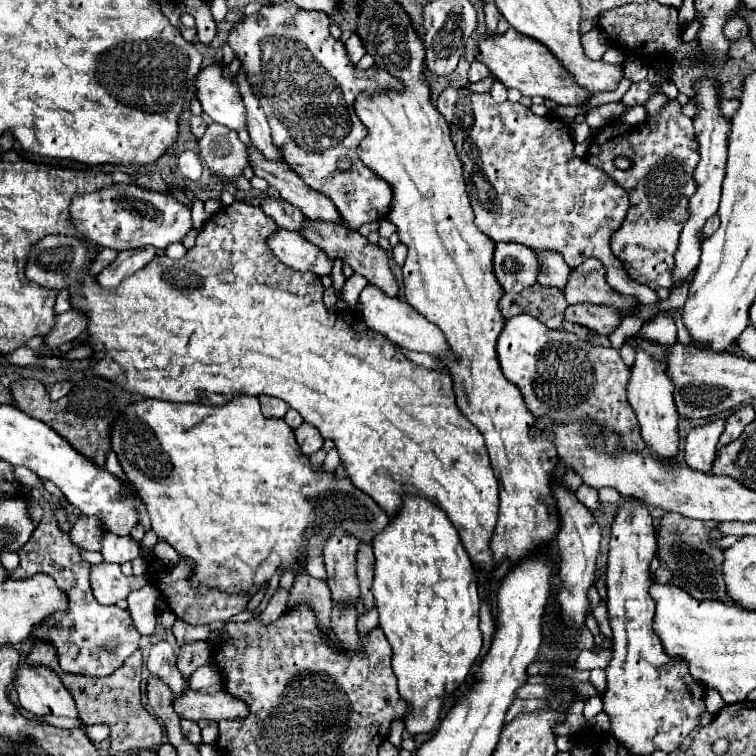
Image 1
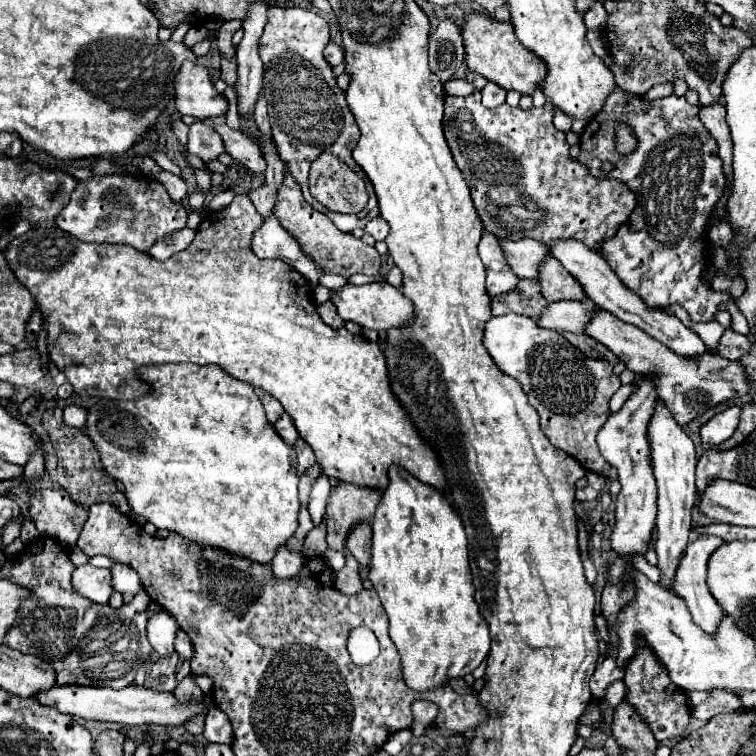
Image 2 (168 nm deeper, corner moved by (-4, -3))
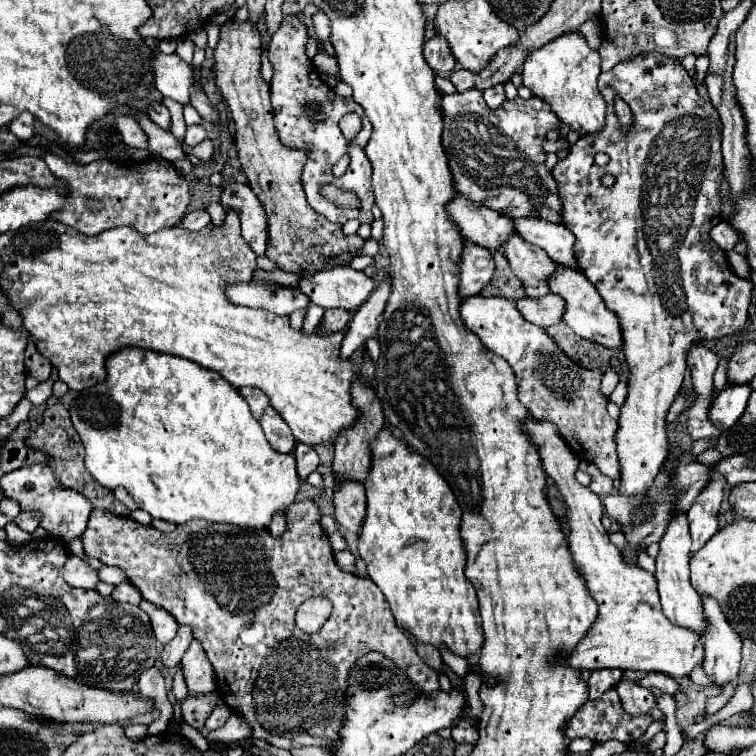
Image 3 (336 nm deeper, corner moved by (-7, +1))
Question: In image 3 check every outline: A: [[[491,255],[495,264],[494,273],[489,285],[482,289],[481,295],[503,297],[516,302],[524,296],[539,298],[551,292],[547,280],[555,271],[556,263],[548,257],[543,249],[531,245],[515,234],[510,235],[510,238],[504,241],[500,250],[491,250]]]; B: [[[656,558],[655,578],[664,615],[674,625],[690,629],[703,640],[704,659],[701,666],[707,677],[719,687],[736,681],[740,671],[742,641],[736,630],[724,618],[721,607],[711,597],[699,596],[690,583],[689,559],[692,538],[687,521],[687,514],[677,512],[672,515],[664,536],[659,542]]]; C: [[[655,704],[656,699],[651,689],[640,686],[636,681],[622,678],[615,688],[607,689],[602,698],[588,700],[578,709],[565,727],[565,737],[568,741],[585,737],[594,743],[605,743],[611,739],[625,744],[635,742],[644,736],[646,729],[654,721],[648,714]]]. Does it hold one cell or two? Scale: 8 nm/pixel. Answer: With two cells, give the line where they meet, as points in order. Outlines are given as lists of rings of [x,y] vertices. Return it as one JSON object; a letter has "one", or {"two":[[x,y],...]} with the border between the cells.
{"A":{"two":[[498,251],[505,258],[513,274],[520,281],[525,295]]},"B":{"two":[[702,596],[703,614],[708,621],[708,626],[702,639]]},"C":{"two":[[615,687],[619,701],[628,713],[631,715],[647,715]]}}

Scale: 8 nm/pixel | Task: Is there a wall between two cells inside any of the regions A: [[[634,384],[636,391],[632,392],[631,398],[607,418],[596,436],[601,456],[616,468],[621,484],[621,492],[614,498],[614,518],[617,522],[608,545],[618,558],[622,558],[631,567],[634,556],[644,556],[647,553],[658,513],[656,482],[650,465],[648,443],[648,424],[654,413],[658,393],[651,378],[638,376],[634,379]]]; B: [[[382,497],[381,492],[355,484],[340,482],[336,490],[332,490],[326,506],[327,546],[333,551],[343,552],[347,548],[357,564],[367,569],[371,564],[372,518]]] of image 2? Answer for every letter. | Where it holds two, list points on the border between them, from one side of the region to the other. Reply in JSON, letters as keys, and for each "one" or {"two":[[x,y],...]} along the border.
{"A":"one","B":{"two":[[369,524],[367,522],[357,524],[346,537],[346,547]]}}

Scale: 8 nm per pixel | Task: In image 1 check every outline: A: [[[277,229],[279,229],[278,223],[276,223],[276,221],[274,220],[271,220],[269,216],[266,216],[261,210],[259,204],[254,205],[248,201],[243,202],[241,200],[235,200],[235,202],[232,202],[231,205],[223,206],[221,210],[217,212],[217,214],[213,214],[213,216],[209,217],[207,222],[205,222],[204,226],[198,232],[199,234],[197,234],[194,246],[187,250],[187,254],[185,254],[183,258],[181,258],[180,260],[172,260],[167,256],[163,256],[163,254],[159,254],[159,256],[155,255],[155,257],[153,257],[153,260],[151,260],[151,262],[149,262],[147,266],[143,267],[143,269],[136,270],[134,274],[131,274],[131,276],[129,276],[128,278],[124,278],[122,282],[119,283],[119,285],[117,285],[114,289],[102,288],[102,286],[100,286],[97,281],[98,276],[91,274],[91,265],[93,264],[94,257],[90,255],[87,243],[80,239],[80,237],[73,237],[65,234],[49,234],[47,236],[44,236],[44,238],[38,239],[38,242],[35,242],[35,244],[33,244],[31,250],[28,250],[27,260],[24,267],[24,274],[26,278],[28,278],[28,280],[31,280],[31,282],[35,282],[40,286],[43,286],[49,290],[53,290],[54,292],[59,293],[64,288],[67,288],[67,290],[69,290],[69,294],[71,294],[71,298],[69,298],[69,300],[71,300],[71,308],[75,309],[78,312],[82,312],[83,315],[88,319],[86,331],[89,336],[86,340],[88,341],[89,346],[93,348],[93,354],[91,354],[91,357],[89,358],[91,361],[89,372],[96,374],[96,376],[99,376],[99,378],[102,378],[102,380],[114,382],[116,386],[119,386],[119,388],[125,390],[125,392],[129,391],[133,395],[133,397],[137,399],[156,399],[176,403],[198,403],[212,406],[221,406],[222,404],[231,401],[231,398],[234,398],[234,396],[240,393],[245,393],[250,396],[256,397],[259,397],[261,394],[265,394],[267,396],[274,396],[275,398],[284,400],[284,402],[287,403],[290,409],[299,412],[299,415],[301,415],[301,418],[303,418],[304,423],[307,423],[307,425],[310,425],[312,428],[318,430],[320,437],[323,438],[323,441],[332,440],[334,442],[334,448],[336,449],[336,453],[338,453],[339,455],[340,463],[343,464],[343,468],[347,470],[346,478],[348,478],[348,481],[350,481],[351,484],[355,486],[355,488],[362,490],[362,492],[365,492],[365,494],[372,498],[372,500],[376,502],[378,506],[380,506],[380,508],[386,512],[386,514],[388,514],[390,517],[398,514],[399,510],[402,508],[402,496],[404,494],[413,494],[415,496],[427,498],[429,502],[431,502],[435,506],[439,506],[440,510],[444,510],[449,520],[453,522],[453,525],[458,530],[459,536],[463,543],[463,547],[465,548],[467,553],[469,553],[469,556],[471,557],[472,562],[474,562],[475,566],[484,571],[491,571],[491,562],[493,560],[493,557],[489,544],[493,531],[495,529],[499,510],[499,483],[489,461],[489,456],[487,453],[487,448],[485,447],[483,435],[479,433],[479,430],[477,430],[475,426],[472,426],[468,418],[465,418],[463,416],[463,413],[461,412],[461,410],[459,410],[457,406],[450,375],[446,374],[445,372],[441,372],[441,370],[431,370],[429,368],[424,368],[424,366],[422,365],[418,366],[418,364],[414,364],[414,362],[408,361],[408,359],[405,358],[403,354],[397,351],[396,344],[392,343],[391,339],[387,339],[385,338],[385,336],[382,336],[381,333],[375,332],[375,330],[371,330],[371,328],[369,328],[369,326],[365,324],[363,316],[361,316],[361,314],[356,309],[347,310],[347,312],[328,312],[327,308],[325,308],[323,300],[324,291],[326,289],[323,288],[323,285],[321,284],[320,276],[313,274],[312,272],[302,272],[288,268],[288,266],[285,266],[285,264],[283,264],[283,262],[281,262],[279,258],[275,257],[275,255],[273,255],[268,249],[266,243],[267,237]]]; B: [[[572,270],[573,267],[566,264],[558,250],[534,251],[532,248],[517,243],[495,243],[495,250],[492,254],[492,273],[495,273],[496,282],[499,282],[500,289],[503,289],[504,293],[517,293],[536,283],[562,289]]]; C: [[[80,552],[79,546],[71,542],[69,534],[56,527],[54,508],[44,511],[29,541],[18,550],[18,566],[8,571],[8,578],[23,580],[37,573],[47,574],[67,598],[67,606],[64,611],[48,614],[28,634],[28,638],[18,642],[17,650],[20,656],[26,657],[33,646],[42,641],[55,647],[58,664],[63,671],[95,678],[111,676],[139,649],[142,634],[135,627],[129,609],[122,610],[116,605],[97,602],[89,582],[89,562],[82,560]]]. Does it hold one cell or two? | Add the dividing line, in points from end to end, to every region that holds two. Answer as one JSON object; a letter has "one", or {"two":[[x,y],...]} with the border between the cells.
{"A":"one","B":{"two":[[534,251],[534,256],[537,260],[536,277],[538,282]]},"C":"one"}

